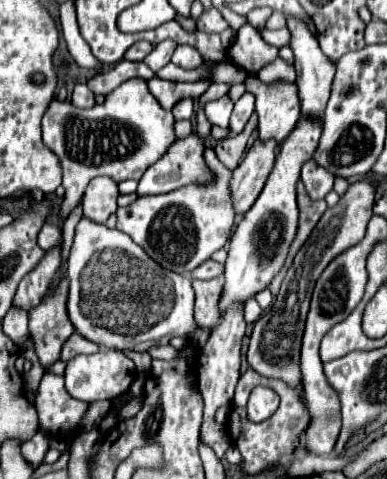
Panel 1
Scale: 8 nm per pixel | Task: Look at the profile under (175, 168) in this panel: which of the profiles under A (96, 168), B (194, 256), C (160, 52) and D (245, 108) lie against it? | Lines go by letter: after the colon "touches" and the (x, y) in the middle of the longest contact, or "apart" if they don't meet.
A: touches (156, 161)
B: touches (188, 183)
C: apart
D: apart

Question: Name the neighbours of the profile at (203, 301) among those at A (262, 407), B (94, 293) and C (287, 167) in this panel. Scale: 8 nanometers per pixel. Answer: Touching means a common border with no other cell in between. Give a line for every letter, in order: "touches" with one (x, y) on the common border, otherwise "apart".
A: apart
B: touches (194, 303)
C: touches (220, 295)

